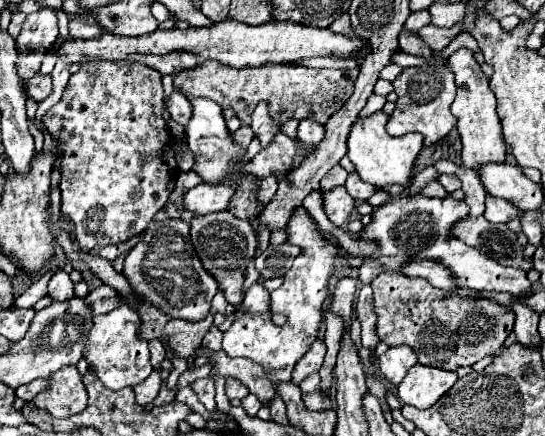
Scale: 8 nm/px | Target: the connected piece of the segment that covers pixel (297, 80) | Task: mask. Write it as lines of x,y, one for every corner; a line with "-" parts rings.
204,61
194,69
184,69
184,73
174,73
174,89
192,97
206,97
216,101
222,109
234,109
242,125
250,125
250,115
258,101
270,103
270,115
284,123
288,117
296,119
316,119
326,123
332,113
336,113
344,101
352,95
358,69
308,69
290,65
262,65
262,69
234,69
218,61

